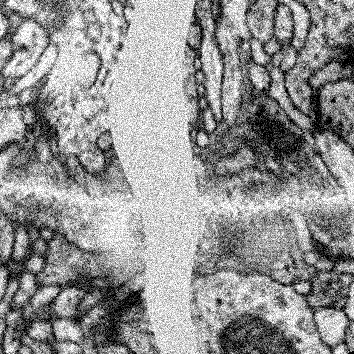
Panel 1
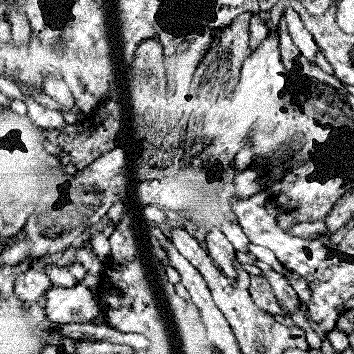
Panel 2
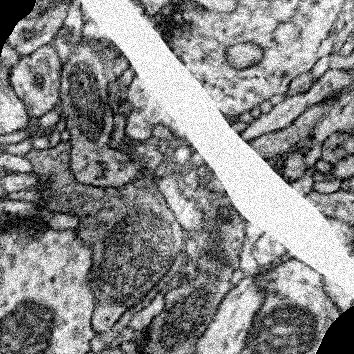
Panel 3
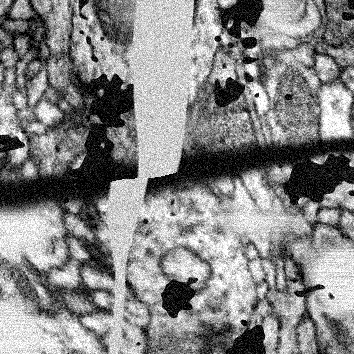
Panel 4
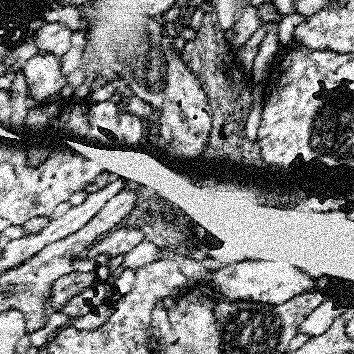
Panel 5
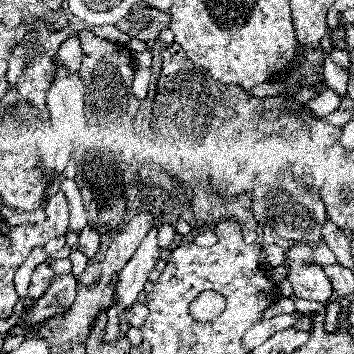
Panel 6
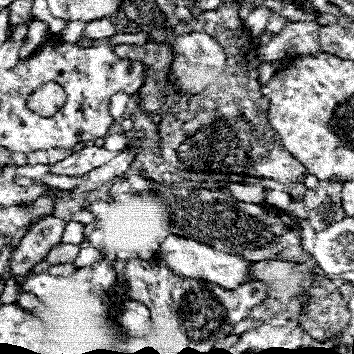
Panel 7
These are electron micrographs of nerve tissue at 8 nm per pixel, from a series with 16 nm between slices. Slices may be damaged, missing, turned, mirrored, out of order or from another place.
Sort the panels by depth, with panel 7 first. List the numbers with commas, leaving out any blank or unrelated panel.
7, 4, 6, 1, 3, 5, 2

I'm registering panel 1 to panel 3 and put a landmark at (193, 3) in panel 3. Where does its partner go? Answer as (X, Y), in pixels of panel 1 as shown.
(36, 83)

